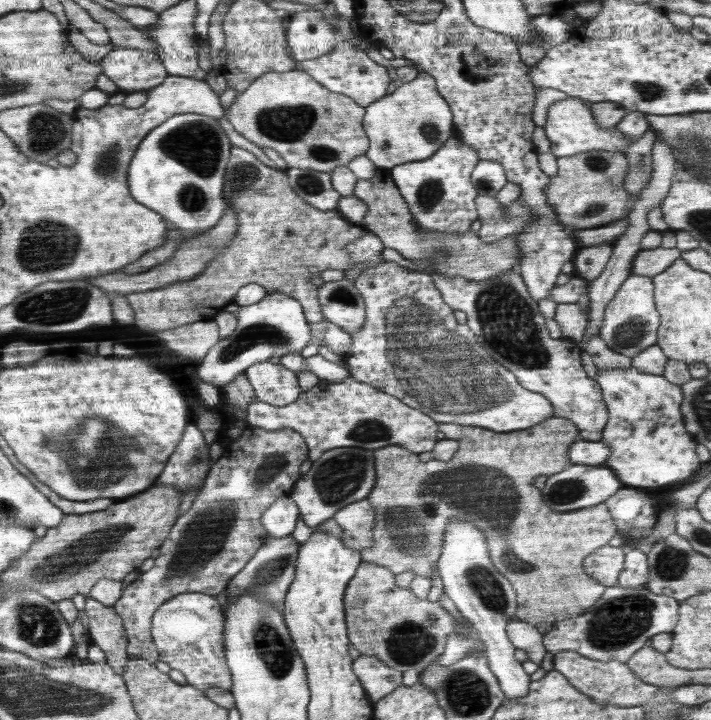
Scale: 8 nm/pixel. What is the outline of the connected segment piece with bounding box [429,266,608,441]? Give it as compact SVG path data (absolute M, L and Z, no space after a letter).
M519 266L504 272L500 276L486 281L469 281L462 276L445 278L439 274L429 273L434 286L441 292L443 301L452 310L460 310L467 316L466 326L475 335L481 348L498 364L505 366L526 390L542 394L552 404L554 417L566 418L578 428L578 438L585 441L599 441L608 420L608 408L602 390L596 380L588 377L580 362L580 349L577 342L568 338L550 338L544 316L540 314L537 302L530 297L526 283L522 281Z

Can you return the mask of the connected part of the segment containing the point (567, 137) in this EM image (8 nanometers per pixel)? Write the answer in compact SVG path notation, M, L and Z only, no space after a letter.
M568 97L560 102L554 102L548 108L544 130L548 140L550 140L551 153L555 157L567 157L588 150L608 150L620 151L626 156L626 149L634 140L628 140L626 136L622 136L616 130L616 126L614 128L600 128L594 122L591 107L586 106L584 101L582 98Z

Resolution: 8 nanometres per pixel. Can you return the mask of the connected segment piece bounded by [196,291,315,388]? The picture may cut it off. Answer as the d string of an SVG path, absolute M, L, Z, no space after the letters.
M282 291L266 293L260 302L250 306L240 306L236 302L230 302L225 310L238 315L238 326L235 332L227 339L221 339L208 351L205 358L196 364L198 378L204 382L212 383L216 388L234 381L236 375L245 371L252 364L270 360L272 356L284 356L290 352L299 353L311 342L311 329L304 316L302 305L298 299L290 297Z

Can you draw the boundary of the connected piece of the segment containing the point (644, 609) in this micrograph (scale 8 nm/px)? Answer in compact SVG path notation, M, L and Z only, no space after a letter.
M617 584L605 587L604 594L584 613L577 617L555 622L550 632L543 634L548 655L572 650L584 658L610 662L625 662L656 634L671 633L678 622L680 602L654 594L646 586L622 588Z

